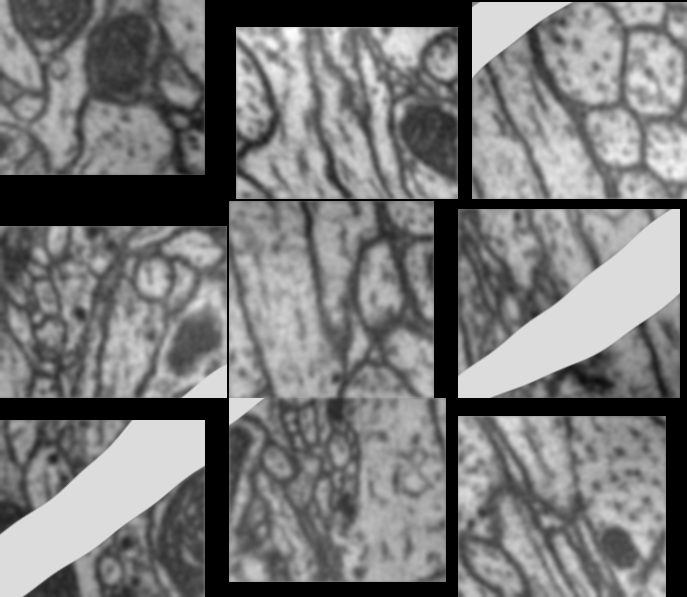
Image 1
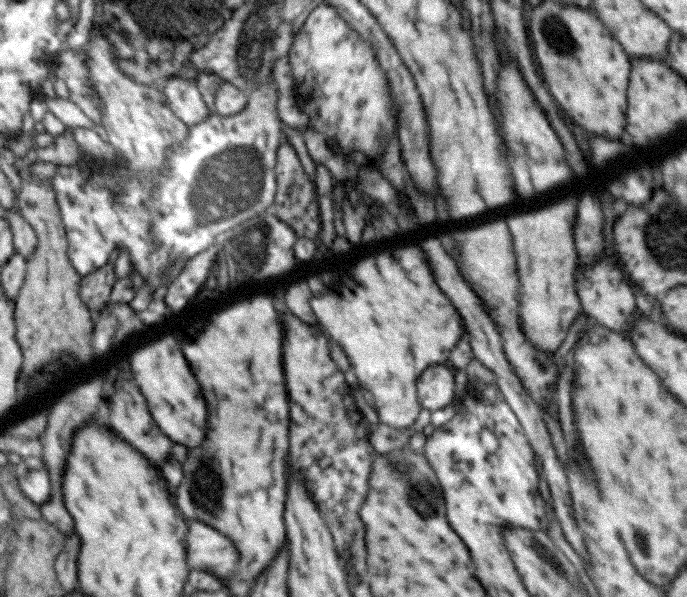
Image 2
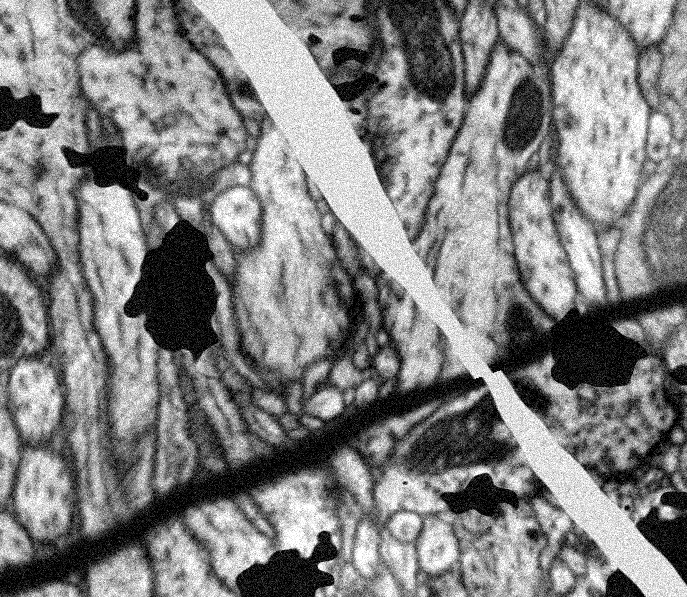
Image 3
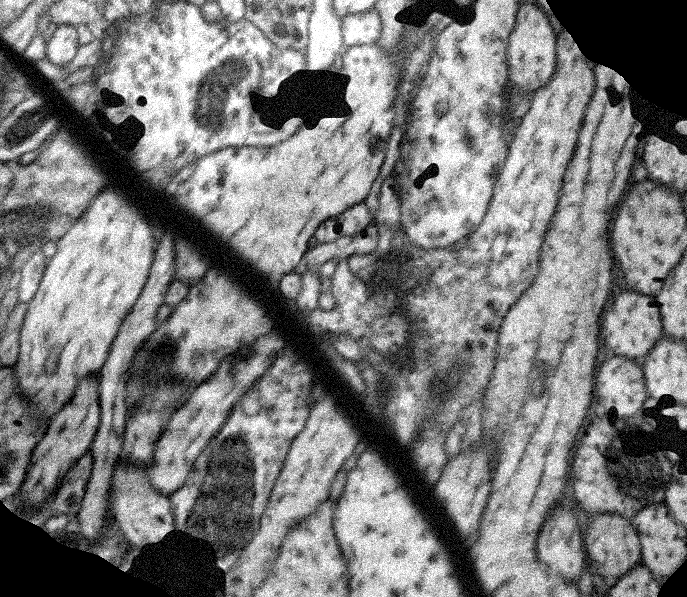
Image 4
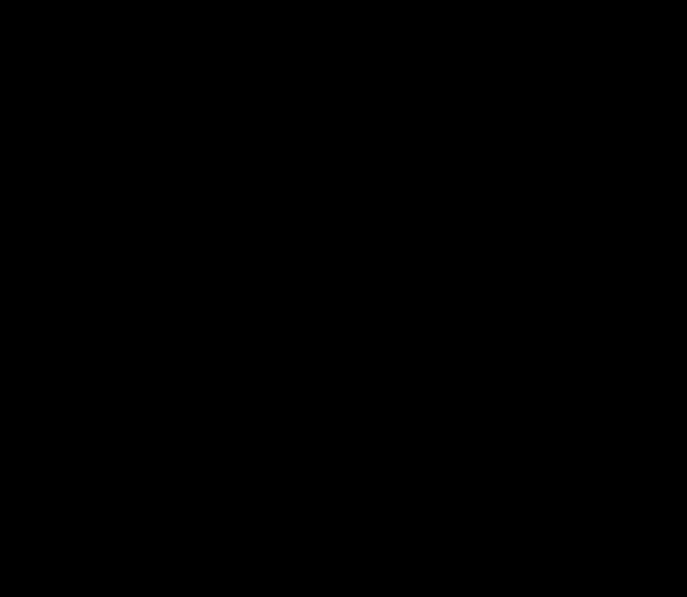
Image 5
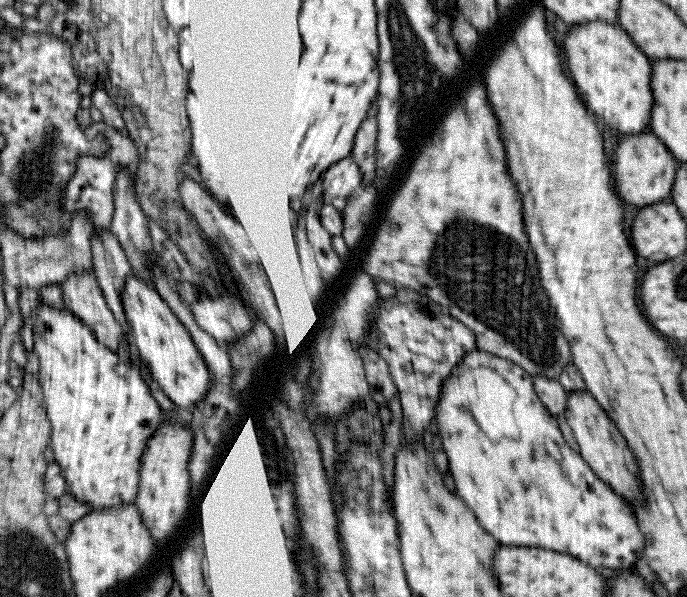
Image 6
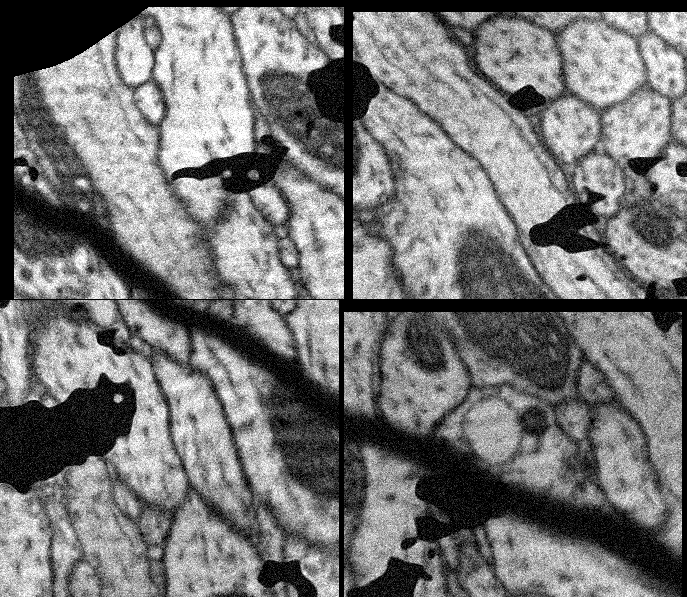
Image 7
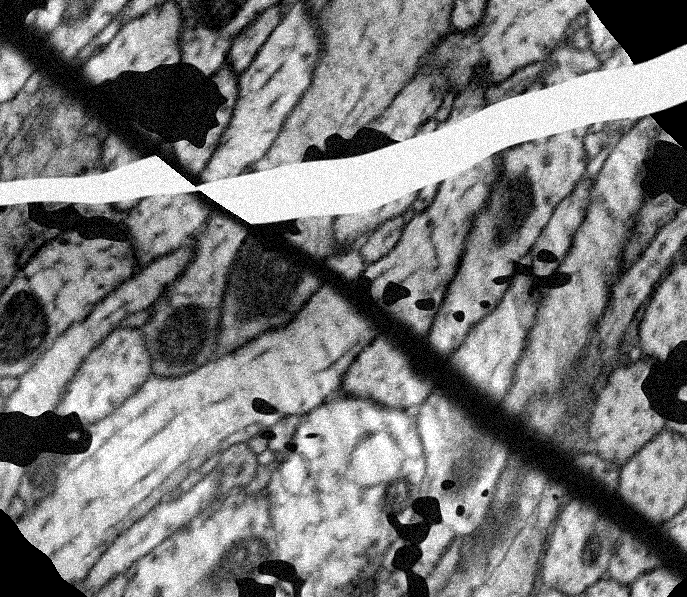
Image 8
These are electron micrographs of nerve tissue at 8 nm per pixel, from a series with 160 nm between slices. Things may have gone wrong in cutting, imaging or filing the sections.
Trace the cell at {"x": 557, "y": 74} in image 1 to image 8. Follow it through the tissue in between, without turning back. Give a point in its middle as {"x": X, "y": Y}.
{"x": 629, "y": 412}

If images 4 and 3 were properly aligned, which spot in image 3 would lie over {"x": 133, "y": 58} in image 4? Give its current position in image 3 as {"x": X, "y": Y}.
{"x": 646, "y": 412}

